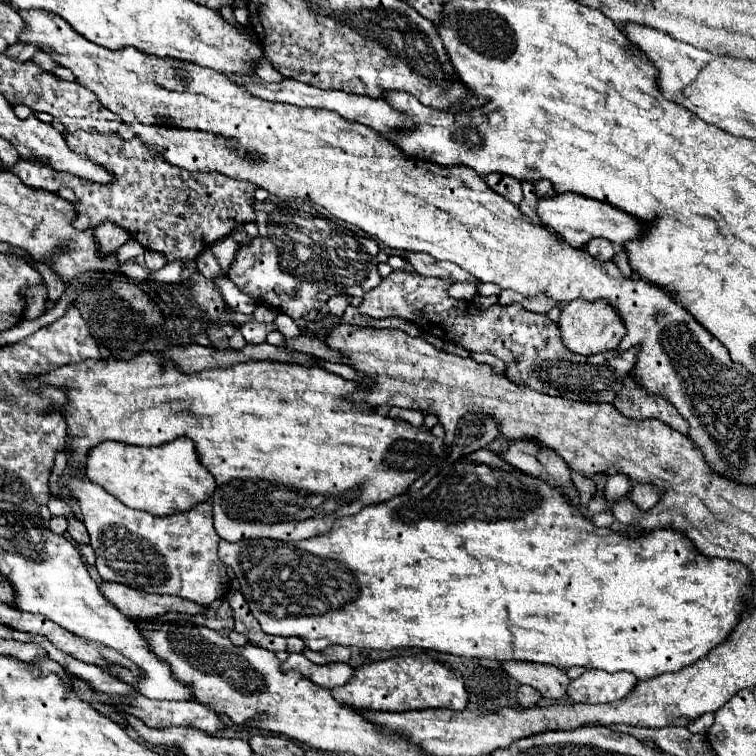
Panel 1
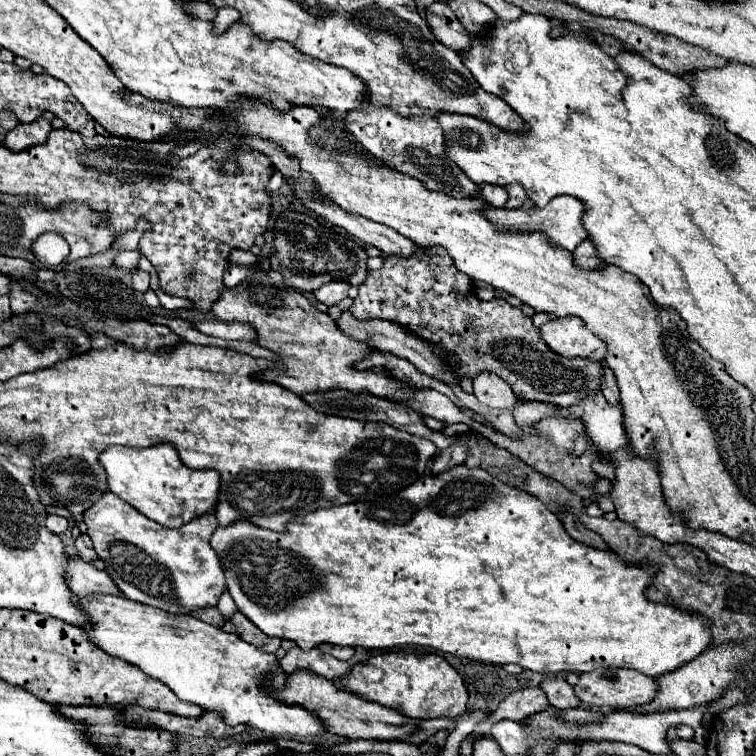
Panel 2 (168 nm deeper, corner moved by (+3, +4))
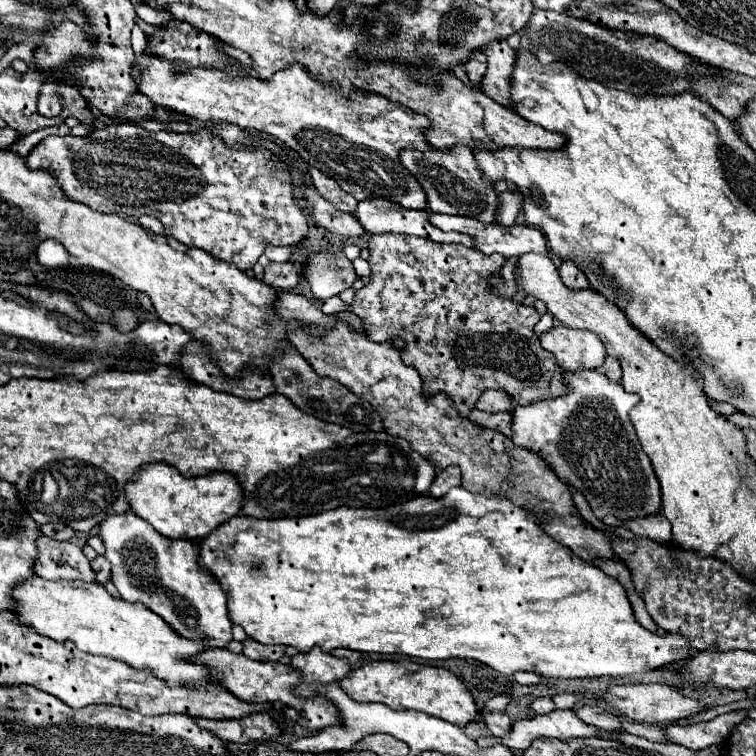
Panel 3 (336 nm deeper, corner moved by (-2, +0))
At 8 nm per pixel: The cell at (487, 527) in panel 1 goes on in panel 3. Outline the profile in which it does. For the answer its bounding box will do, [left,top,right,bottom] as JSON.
[199,486,691,678]

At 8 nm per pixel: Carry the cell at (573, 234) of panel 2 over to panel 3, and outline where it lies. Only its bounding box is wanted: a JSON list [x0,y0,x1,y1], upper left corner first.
[429,214,549,258]

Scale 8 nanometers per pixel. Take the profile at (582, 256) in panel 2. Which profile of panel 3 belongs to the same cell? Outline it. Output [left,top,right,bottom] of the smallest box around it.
[559,262,589,290]

